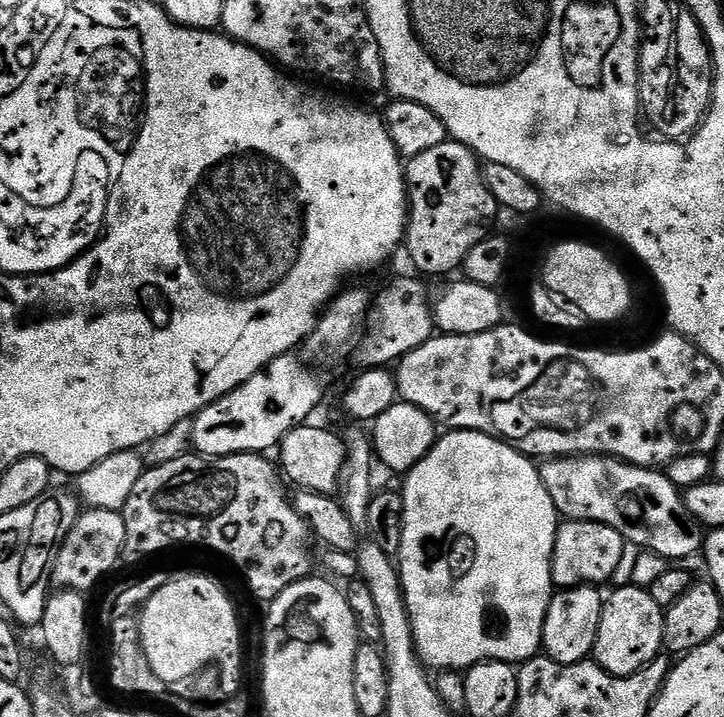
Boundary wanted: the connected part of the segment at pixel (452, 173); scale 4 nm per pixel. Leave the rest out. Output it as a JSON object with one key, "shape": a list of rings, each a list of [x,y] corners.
{"shape":[[[445,142],[407,161],[404,186],[408,192],[408,227],[403,247],[408,248],[413,266],[425,272],[420,273],[425,277],[457,271],[466,254],[490,235],[492,215],[498,212],[496,199],[484,184],[481,161],[466,145]]]}

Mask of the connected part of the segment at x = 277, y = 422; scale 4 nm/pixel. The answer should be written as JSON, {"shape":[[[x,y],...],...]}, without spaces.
{"shape":[[[299,355],[274,358],[261,372],[254,374],[254,378],[196,413],[191,447],[209,458],[243,452],[271,453],[271,448],[273,451],[287,432],[307,421],[304,419],[319,406],[324,396],[323,386],[311,371],[315,372]]]}

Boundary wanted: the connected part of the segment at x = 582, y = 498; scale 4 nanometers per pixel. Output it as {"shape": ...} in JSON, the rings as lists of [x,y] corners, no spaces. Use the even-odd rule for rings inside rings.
{"shape":[[[562,456],[559,458],[548,458],[539,465],[540,477],[546,486],[546,490],[550,494],[550,498],[554,502],[557,513],[561,517],[569,520],[589,520],[590,522],[598,522],[610,526],[614,530],[618,530],[618,534],[622,534],[625,541],[634,543],[641,550],[649,548],[652,552],[657,552],[660,556],[665,556],[668,562],[684,562],[687,556],[692,556],[701,551],[702,548],[702,526],[689,516],[686,506],[684,505],[684,498],[681,489],[674,487],[663,471],[655,468],[640,468],[637,464],[625,464],[623,460],[617,460],[611,456]]]}

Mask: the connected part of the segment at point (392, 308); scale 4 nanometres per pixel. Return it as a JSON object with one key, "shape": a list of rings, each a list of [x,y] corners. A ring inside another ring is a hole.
{"shape":[[[404,276],[401,280],[386,285],[377,296],[375,293],[366,317],[366,335],[359,341],[354,352],[357,362],[364,364],[360,366],[369,369],[391,365],[399,361],[400,357],[405,356],[410,350],[432,339],[434,308],[430,300],[428,304],[428,292],[424,289],[423,284],[425,281],[420,280],[411,280],[410,277]]]}

